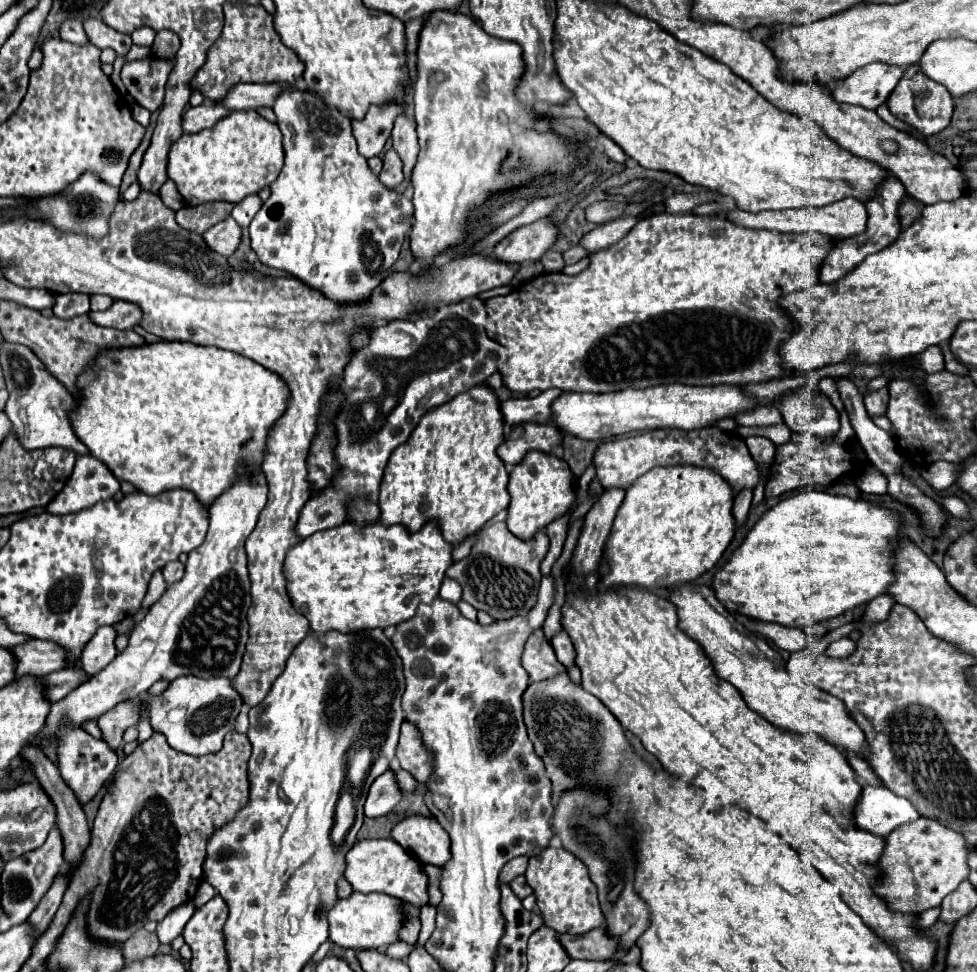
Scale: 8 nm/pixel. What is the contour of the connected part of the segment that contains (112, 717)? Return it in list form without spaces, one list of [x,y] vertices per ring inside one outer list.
[[[126,700],[116,704],[112,710],[104,712],[96,722],[102,732],[102,740],[112,748],[118,750],[122,746],[122,734],[126,728],[136,726],[140,720],[142,706],[136,700]]]

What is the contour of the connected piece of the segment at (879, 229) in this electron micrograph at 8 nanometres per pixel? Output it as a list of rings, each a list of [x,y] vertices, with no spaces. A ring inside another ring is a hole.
[[[888,182],[878,190],[876,200],[870,200],[866,204],[868,210],[868,226],[866,232],[852,236],[852,238],[844,238],[844,240],[836,240],[834,242],[834,250],[822,260],[820,266],[820,276],[818,280],[822,284],[832,284],[836,280],[840,280],[844,274],[848,274],[860,260],[864,260],[870,254],[880,252],[884,246],[888,246],[892,240],[896,240],[896,236],[900,234],[900,216],[898,216],[898,208],[900,208],[900,200],[906,196],[906,190],[902,188],[900,182]]]

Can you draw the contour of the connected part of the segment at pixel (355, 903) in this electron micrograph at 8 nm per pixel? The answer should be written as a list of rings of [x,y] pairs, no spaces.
[[[352,892],[352,896],[338,900],[332,906],[332,912],[328,912],[330,922],[330,942],[334,942],[340,948],[384,948],[388,944],[398,942],[398,930],[404,922],[404,912],[400,900],[384,894],[362,894]]]

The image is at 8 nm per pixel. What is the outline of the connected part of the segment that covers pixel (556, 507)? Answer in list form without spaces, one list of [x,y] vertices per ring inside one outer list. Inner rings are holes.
[[[530,452],[510,472],[508,492],[510,492],[512,500],[510,500],[508,518],[506,518],[508,530],[518,538],[528,540],[538,530],[546,528],[552,520],[564,516],[576,500],[576,494],[572,490],[572,480],[574,480],[574,476],[562,458],[558,458],[554,454],[544,454],[544,452]]]

